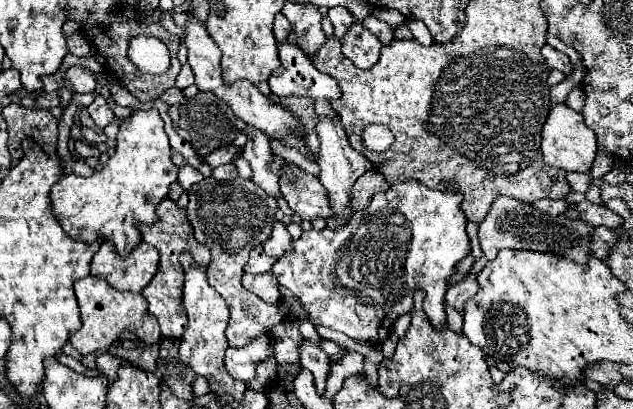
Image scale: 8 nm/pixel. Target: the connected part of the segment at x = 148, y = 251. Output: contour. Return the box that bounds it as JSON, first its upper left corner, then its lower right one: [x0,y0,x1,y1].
[90,241,159,293]

